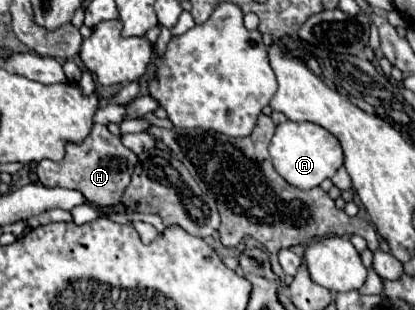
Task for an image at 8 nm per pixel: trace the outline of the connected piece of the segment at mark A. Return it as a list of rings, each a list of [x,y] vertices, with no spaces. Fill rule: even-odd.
[[[285,121],[277,125],[277,131],[271,139],[269,153],[273,159],[275,171],[297,189],[313,189],[323,179],[331,179],[335,171],[343,165],[343,151],[339,141],[321,125],[315,123],[295,123]]]

